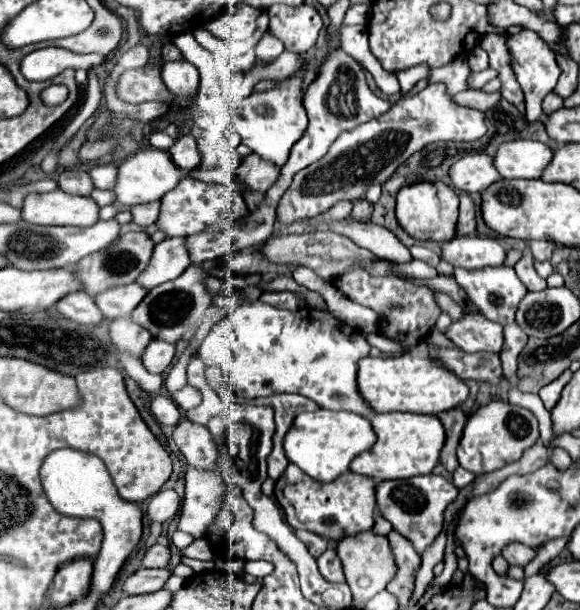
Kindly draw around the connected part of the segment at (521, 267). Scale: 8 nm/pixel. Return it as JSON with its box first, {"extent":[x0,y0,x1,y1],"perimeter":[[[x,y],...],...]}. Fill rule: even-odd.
{"extent":[514,248,546,292],"perimeter":[[[526,248],[522,260],[516,262],[514,270],[516,270],[518,278],[522,280],[522,284],[528,288],[528,292],[540,292],[540,290],[546,288],[546,280],[536,274],[536,270],[534,270],[534,266],[532,266],[532,260],[534,260],[534,258],[532,258],[530,250]]]}

